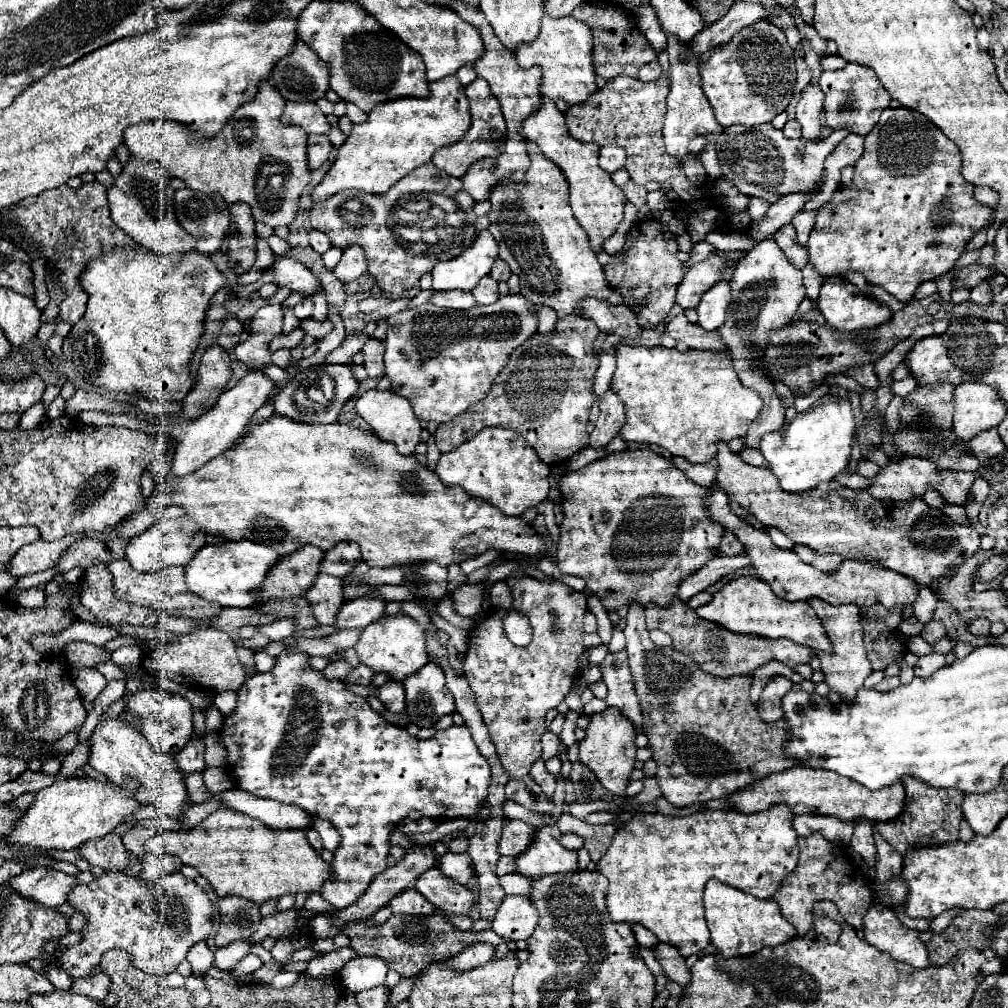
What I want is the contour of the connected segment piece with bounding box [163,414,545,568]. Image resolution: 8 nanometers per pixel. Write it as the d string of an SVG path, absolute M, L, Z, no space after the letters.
M269 416L269 420L255 424L249 428L249 432L239 440L237 446L227 448L221 456L215 456L213 460L209 460L209 464L205 464L205 468L199 468L197 472L183 476L181 480L173 480L173 476L165 476L163 484L169 484L171 492L173 492L173 504L185 510L185 516L195 520L205 532L209 534L219 534L227 540L253 540L253 542L265 542L269 544L273 550L277 550L279 554L291 554L295 552L299 546L303 544L313 544L319 546L321 550L329 550L335 542L345 540L345 542L357 542L361 548L361 558L365 562L369 562L369 566L403 566L403 564L411 564L411 562L437 562L441 566L449 566L453 562L463 562L467 558L475 558L479 554L483 554L489 548L501 550L501 552L517 552L517 554L529 554L529 556L537 556L541 552L545 552L545 544L543 540L531 530L531 526L523 520L523 518L511 518L505 516L503 512L499 512L497 508L489 506L487 502L479 500L479 504L475 500L471 500L471 496L467 496L467 492L461 486L447 486L441 482L441 478L435 476L435 472L431 472L427 466L423 466L415 456L401 456L397 452L397 448L389 442L377 440L377 436L373 436L373 432L369 430L361 430L349 424L341 424L341 422L333 422L327 426L321 424L301 424L295 420L289 420L285 416Z

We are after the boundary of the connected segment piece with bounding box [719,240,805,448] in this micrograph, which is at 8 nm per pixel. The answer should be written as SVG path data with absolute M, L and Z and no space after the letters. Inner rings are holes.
M763 240L755 244L743 260L737 262L733 280L731 280L731 310L727 312L725 324L719 328L721 340L731 348L733 352L733 368L739 376L739 380L755 390L763 398L763 410L753 420L747 436L745 446L757 448L759 440L767 432L775 432L783 426L785 408L781 406L776 392L773 392L771 380L759 370L759 352L767 346L767 334L771 328L781 328L789 324L797 312L797 306L805 298L805 286L803 276L799 268L793 268L789 260L785 260L781 248L777 248L775 240Z

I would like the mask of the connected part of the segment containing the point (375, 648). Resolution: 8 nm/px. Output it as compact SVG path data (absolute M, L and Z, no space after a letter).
M405 612L399 614L385 614L379 620L375 620L373 624L369 624L361 636L359 642L355 644L355 652L359 656L359 660L373 668L375 672L387 672L391 674L391 678L395 680L403 680L409 674L417 672L427 660L425 656L425 638L423 638L423 628L421 624L411 618Z

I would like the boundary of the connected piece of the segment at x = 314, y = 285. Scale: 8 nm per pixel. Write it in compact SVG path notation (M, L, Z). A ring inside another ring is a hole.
M273 254L273 266L271 268L273 268L273 282L277 286L287 286L293 292L301 292L307 298L319 288L319 282L309 272L309 268L297 260L289 258L289 256Z

